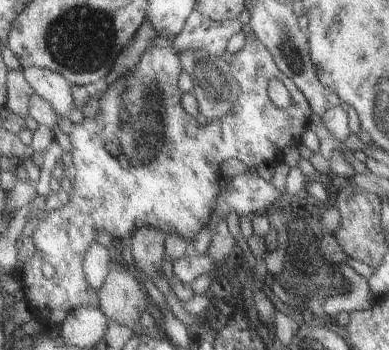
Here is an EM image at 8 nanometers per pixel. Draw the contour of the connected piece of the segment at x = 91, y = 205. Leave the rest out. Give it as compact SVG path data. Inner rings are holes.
M252 34L246 36L244 45L230 57L229 70L236 85L239 87L239 94L237 98L233 101L231 108L218 120L210 120L206 125L201 125L196 122L193 117L190 117L181 106L180 96L181 91L178 89L177 81L179 78L179 73L182 71L181 65L179 64L179 55L170 46L158 47L157 43L148 46L140 56L140 59L136 62L136 65L124 76L119 77L114 83L106 86L106 90L102 94L99 94L99 110L98 113L88 118L83 118L79 125L73 125L72 130L68 133L72 149L69 151L72 163L74 165L74 172L69 176L72 184L72 189L68 194L67 201L64 203L63 207L55 210L50 210L46 219L38 223L36 231L34 231L31 236L31 241L34 246L34 252L30 256L24 257L23 268L20 271L19 279L21 283L21 290L23 291L24 301L28 307L28 311L31 314L32 319L39 322L44 328L46 328L50 323L61 324L64 318L70 313L74 308L80 306L90 306L97 307L97 289L87 288L86 281L82 273L82 257L86 249L88 249L90 243L94 241L94 236L98 231L104 231L111 235L112 242L115 246L120 245L120 240L127 237L131 237L133 231L138 228L149 227L160 230L165 237L166 236L180 236L187 242L192 240L197 233L207 225L209 217L211 216L211 205L219 194L219 175L220 171L218 165L222 163L225 159L238 159L242 161L247 167L256 168L259 164L269 164L274 165L279 162L282 149L284 147L295 145L300 139L301 135L307 131L310 116L312 115L309 110L309 105L305 100L299 89L290 81L289 77L286 77L276 66L274 60L268 50L256 39ZM270 79L278 79L287 89L291 103L284 108L276 108L268 99L266 95L266 85ZM106 143L113 143L120 150L117 157L110 157L110 155L104 151L104 145Z

